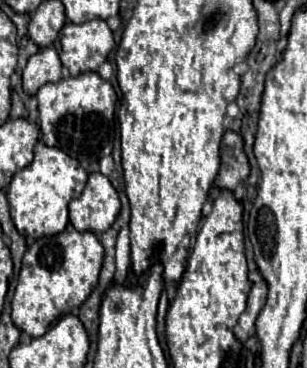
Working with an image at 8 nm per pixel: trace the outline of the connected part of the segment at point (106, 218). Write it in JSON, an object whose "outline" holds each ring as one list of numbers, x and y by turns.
{"outline":[[90,173,80,197,68,203,70,221,78,231,104,233,118,217,120,199,110,179,102,173]]}

